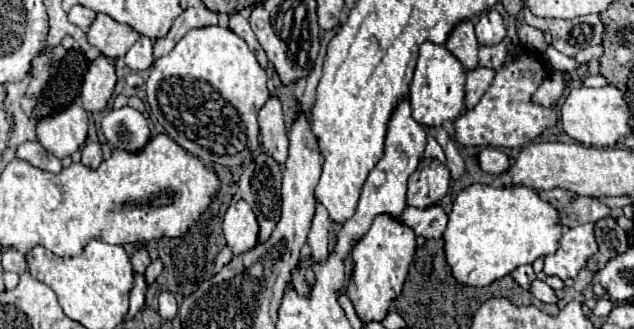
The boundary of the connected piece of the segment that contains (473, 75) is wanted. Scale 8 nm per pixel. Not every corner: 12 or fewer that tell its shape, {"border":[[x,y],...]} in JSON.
{"border":[[486,67],[468,71],[466,111],[486,93],[494,71]]}

